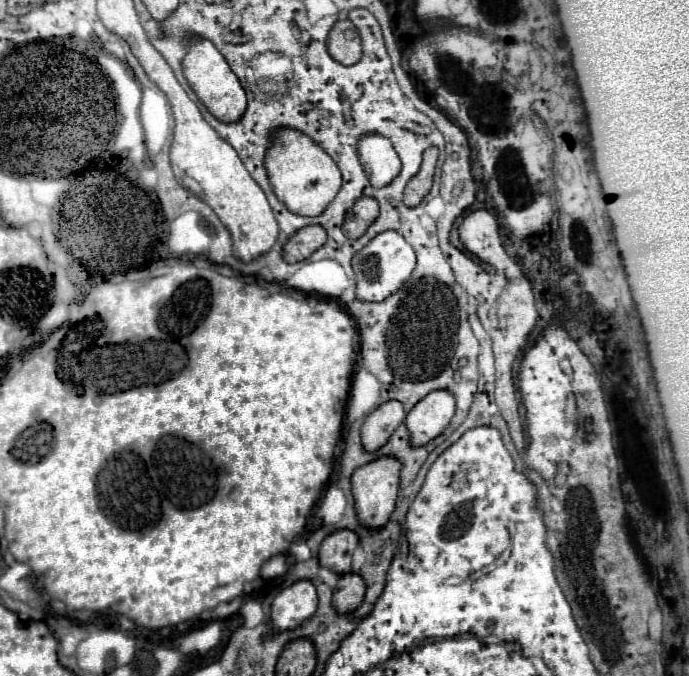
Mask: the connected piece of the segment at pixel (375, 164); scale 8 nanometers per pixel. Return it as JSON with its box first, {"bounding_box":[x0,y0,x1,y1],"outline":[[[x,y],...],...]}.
{"bounding_box":[358,133,400,187],"outline":[[[364,133],[360,137],[358,157],[374,187],[390,183],[400,173],[400,159],[392,143],[378,133]]]}

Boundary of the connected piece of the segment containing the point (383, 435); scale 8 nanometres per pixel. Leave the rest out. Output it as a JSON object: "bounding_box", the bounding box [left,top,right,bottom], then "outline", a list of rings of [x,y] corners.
{"bounding_box":[362,399,406,451],"outline":[[[396,399],[382,403],[378,409],[374,409],[364,425],[362,425],[362,443],[366,451],[376,451],[382,447],[388,437],[394,433],[394,429],[404,421],[406,411],[404,405]]]}

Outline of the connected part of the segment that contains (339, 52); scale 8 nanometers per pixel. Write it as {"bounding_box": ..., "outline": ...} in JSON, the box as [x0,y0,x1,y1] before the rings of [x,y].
{"bounding_box":[326,19,362,65],"outline":[[[340,19],[334,23],[326,45],[328,45],[328,53],[338,63],[344,63],[344,65],[354,65],[362,57],[360,35],[350,19]]]}

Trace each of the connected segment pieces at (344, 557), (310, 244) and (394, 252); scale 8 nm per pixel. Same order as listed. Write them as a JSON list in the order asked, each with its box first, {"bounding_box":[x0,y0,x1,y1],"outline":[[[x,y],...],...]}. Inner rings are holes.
[{"bounding_box":[320,529,358,575],"outline":[[[338,529],[330,533],[320,545],[320,565],[330,567],[338,575],[350,571],[350,559],[358,547],[358,535],[352,529]]]},{"bounding_box":[282,225,326,263],"outline":[[[308,225],[298,229],[284,245],[282,257],[288,263],[298,263],[306,257],[310,257],[318,247],[322,247],[326,241],[326,231],[320,225]]]},{"bounding_box":[352,229,416,301],"outline":[[[394,229],[378,233],[364,249],[360,249],[352,259],[352,269],[356,273],[356,297],[362,301],[380,301],[396,293],[408,279],[416,265],[416,255],[412,245]]]}]

